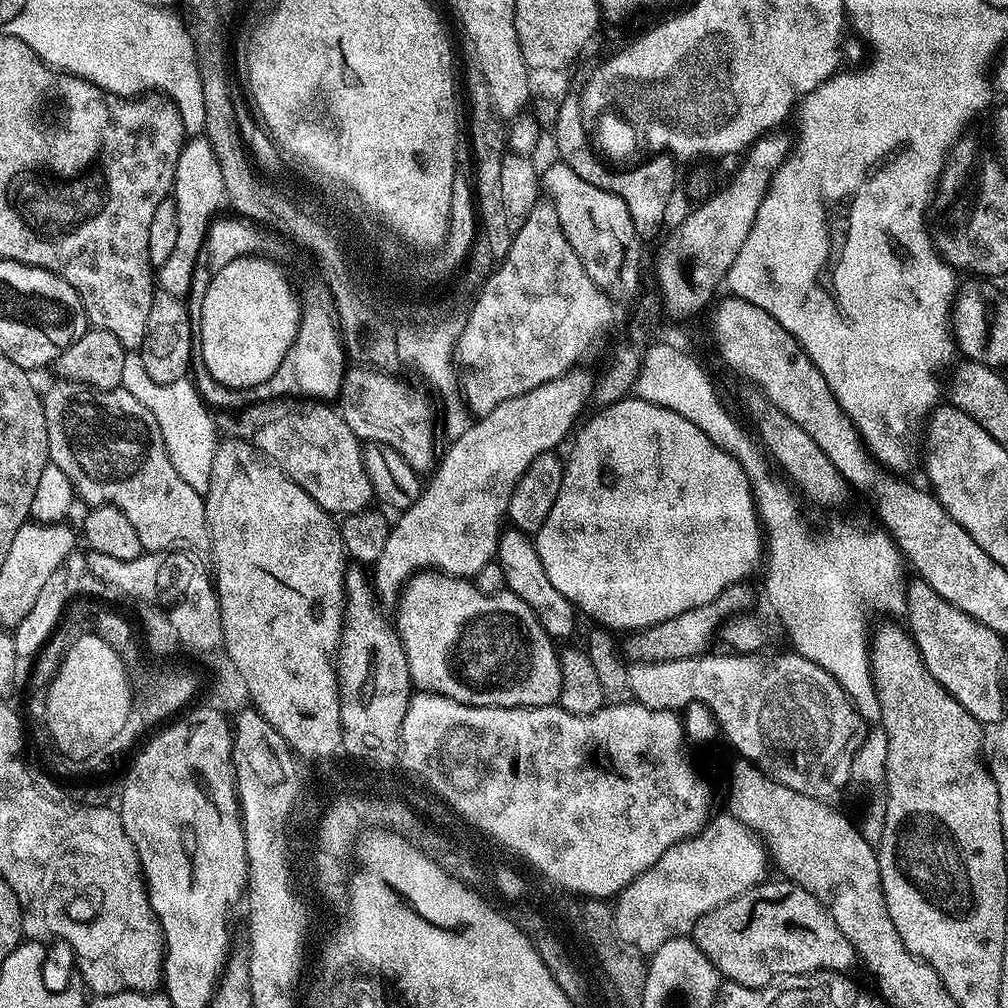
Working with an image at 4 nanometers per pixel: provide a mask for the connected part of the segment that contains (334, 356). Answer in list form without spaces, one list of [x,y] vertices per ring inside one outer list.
[[[323,280],[318,284],[312,284],[312,288],[308,288],[308,316],[300,313],[300,329],[296,332],[296,341],[291,344],[290,350],[286,352],[286,356],[282,358],[282,362],[278,366],[278,370],[274,370],[274,374],[270,374],[270,378],[266,382],[259,383],[258,386],[254,386],[253,388],[221,388],[215,382],[214,378],[210,373],[206,370],[206,358],[202,358],[199,354],[193,355],[192,358],[192,367],[190,369],[191,379],[194,381],[196,390],[200,394],[200,399],[204,401],[205,404],[211,406],[216,410],[241,410],[247,407],[249,404],[254,404],[260,401],[271,402],[275,400],[283,399],[282,396],[288,396],[293,392],[296,396],[312,396],[308,398],[315,398],[320,402],[332,402],[339,397],[340,387],[342,386],[342,382],[344,381],[344,374],[346,371],[346,363],[344,364],[344,360],[346,361],[346,351],[344,347],[344,341],[341,339],[341,331],[337,325],[337,317],[336,317],[336,308],[334,298],[331,296],[330,290],[324,285]]]

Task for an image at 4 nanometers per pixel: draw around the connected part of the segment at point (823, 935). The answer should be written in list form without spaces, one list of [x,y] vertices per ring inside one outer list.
[[[783,878],[769,879],[767,882],[761,882],[753,886],[750,890],[746,890],[738,898],[734,898],[730,902],[726,902],[722,906],[718,906],[708,913],[696,923],[690,933],[690,939],[698,946],[698,950],[702,950],[702,954],[716,967],[717,972],[725,981],[733,984],[741,984],[747,988],[762,988],[765,984],[770,984],[774,980],[779,980],[782,976],[797,976],[798,974],[806,974],[807,972],[815,972],[817,970],[827,970],[829,972],[847,973],[848,967],[851,966],[852,960],[854,964],[854,953],[850,942],[842,934],[842,930],[838,930],[838,926],[834,922],[834,918],[828,913],[827,908],[822,906],[822,902],[818,902],[818,898],[814,898],[814,894],[810,894],[806,890],[802,890],[802,886],[793,884],[791,880]]]

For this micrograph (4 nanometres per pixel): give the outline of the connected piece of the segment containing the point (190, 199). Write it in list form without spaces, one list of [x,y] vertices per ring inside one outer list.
[[[192,138],[184,145],[176,167],[174,199],[177,208],[178,238],[170,258],[158,267],[158,288],[166,294],[187,297],[191,290],[191,278],[199,254],[204,249],[204,239],[208,226],[221,211],[225,203],[222,186],[222,170],[218,167],[218,158],[214,158],[214,150],[210,150],[210,142],[203,138]]]

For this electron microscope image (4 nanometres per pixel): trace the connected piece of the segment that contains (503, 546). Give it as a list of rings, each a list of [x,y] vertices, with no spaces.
[[[509,527],[501,531],[500,540],[496,543],[495,559],[500,560],[500,572],[504,575],[507,591],[514,593],[538,618],[538,622],[551,636],[553,641],[564,642],[568,635],[576,628],[577,609],[565,596],[558,594],[546,574],[546,566],[542,566],[542,558],[538,558],[538,550],[533,537],[527,532],[520,532],[516,528]]]

